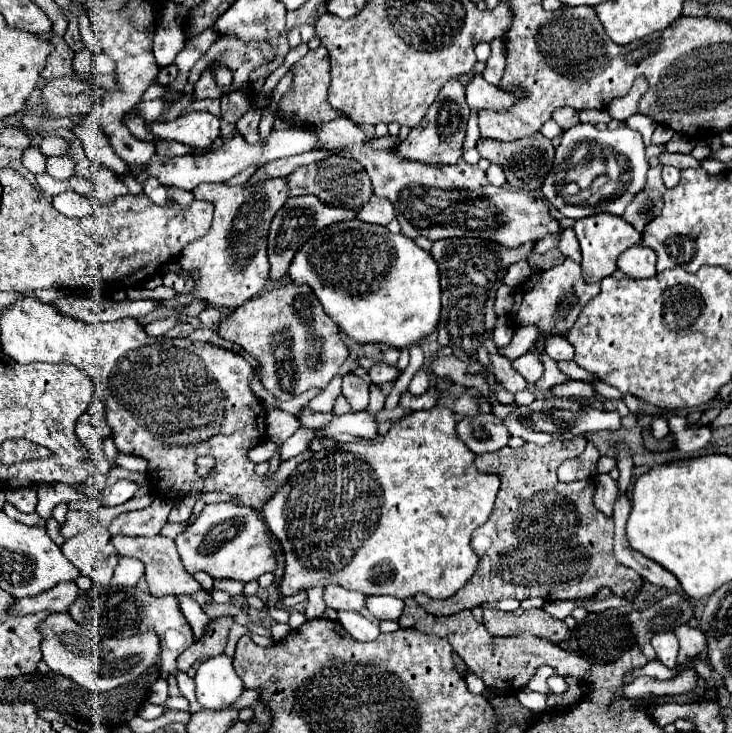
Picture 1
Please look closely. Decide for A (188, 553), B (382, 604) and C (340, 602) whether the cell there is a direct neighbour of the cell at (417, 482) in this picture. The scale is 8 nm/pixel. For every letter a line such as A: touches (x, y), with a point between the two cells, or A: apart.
A: touches (274, 536)
B: touches (388, 594)
C: touches (347, 589)

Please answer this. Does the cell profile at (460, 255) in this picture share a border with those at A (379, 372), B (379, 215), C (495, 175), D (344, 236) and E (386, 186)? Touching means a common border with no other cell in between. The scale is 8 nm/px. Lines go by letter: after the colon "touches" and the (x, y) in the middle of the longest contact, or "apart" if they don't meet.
A: apart
B: apart
C: apart
D: touches (440, 287)
E: touches (487, 238)

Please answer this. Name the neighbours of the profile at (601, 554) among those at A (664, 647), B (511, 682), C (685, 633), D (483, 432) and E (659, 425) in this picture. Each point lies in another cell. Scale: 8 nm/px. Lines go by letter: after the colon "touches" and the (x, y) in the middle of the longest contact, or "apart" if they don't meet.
A: apart
B: touches (435, 615)
C: apart
D: touches (490, 451)
E: apart

